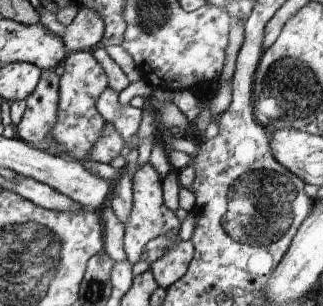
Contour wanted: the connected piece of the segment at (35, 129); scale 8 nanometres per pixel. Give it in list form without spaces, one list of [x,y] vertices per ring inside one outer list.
[[[54,69],[42,70],[38,86],[26,100],[27,108],[22,120],[17,125],[17,135],[30,146],[57,155],[60,146],[56,144],[54,138],[48,136],[48,132],[54,128],[54,124],[58,120],[59,76]]]

